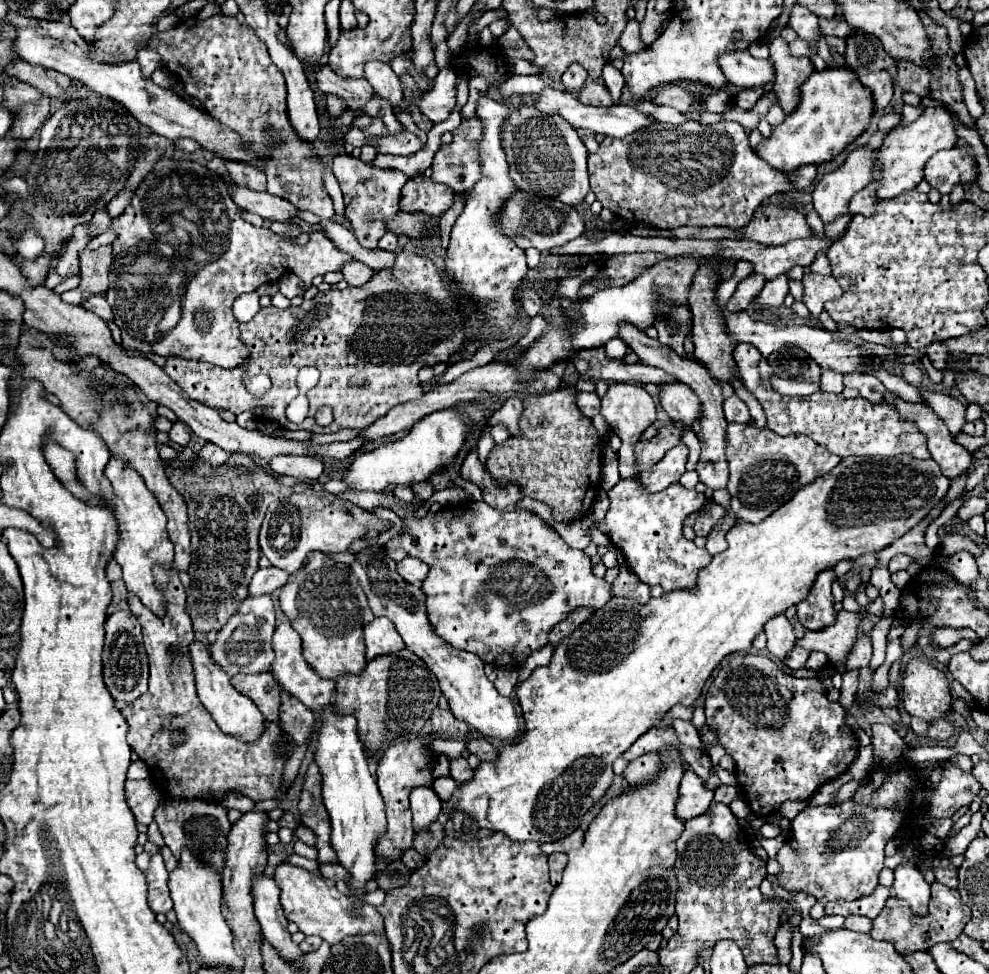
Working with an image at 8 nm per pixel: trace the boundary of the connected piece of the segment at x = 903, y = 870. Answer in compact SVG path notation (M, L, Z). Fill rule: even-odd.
M900 864L894 870L892 896L908 902L912 914L926 916L930 902L930 884L924 880L920 870L914 864Z

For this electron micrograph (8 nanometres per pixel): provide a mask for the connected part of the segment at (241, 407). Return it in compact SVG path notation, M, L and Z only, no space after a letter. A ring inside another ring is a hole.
M398 252L392 270L374 270L372 278L370 278L364 286L358 286L358 288L348 286L346 290L330 288L328 292L318 292L312 300L304 300L300 306L288 306L286 310L278 310L278 308L274 308L274 306L266 306L266 308L260 308L260 310L256 312L256 316L254 316L250 322L240 322L240 340L244 342L244 346L248 346L248 352L250 352L250 354L248 354L248 358L246 358L240 366L236 366L236 368L228 368L228 370L226 370L226 368L220 368L220 366L204 364L204 362L198 362L198 360L176 358L176 356L166 358L166 364L164 364L162 368L164 368L166 374L188 394L188 398L192 398L192 400L196 400L196 402L200 402L200 404L204 404L204 406L210 406L210 408L226 408L226 410L230 410L230 412L234 412L234 414L252 412L258 420L262 420L262 422L274 422L274 424L278 424L278 426L282 426L282 428L288 428L288 430L310 430L310 432L338 432L338 430L342 430L342 428L356 428L356 430L360 430L360 428L372 424L376 418L384 416L390 408L394 408L394 406L398 406L398 404L402 404L402 402L406 402L406 400L416 400L416 398L420 398L420 396L424 394L424 390L422 390L422 386L420 386L420 380L418 380L418 370L420 370L422 366L434 366L434 364L438 364L438 362L446 362L454 352L458 352L458 350L462 350L462 348L466 346L466 342L462 342L462 336L460 336L460 338L454 338L454 330L456 330L456 328L462 332L462 310L460 310L460 306L458 306L458 300L456 300L452 294L448 294L448 286L446 286L446 282L442 280L442 276L440 276L438 268L434 266L434 262L432 262L428 256L418 256L418 254L414 254L414 252ZM304 366L314 366L314 368L318 368L318 370L320 370L320 382L318 382L312 390L308 390L310 410L308 410L306 420L304 420L302 424L292 424L292 422L286 420L284 410L286 410L286 406L290 404L290 400L294 400L294 398L298 396L296 374L298 374L298 370L304 368ZM246 374L266 374L266 376L270 376L270 380L272 380L270 392L264 394L262 398L248 396L248 392L246 392L244 386L242 386L242 378L244 378ZM322 406L330 406L332 412L334 412L334 420L332 420L330 426L318 426L318 424L316 424L316 412L318 412Z

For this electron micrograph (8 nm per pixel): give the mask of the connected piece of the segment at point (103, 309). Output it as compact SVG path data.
M90 296L84 304L82 304L86 310L92 310L92 312L96 312L104 322L110 322L110 320L114 320L114 314L112 314L112 308L110 308L110 304L106 302L106 298L104 296Z

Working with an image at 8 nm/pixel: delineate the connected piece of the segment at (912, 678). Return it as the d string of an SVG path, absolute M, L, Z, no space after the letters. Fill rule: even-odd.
M912 656L902 676L902 706L926 722L942 718L950 710L952 694L946 674L924 656Z

